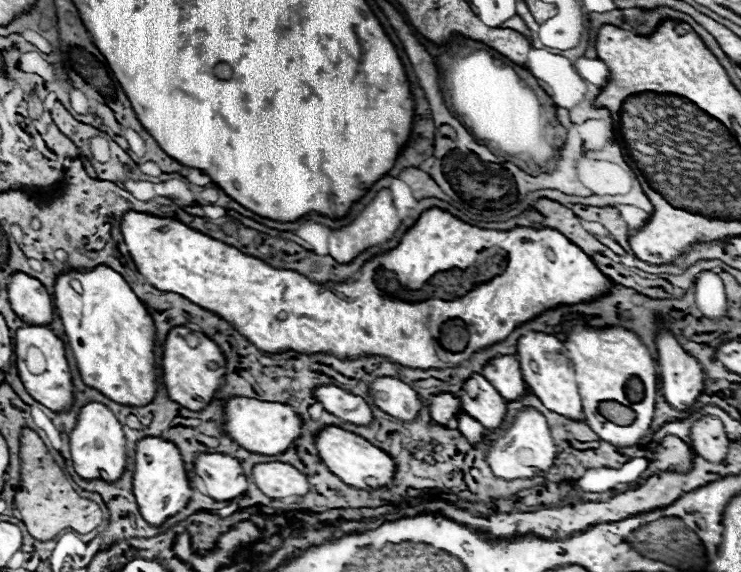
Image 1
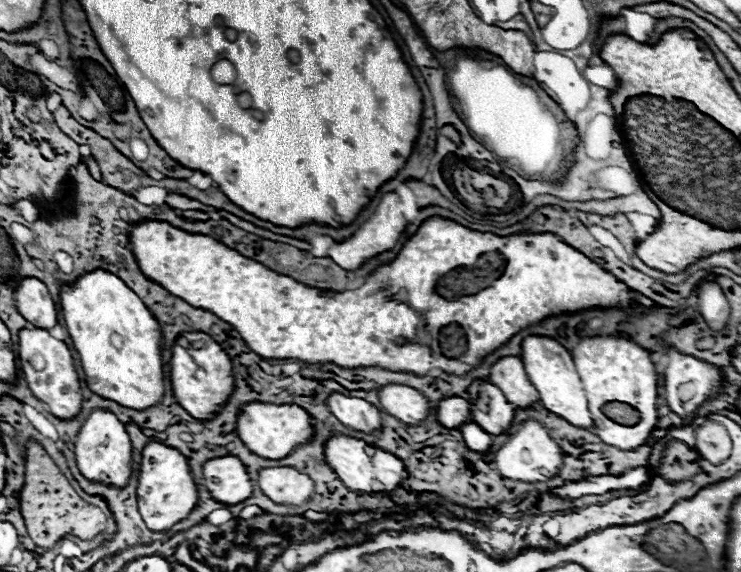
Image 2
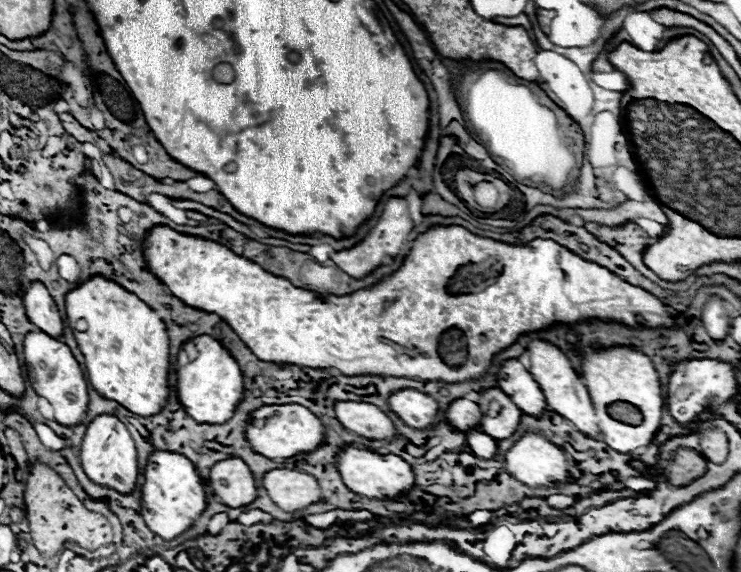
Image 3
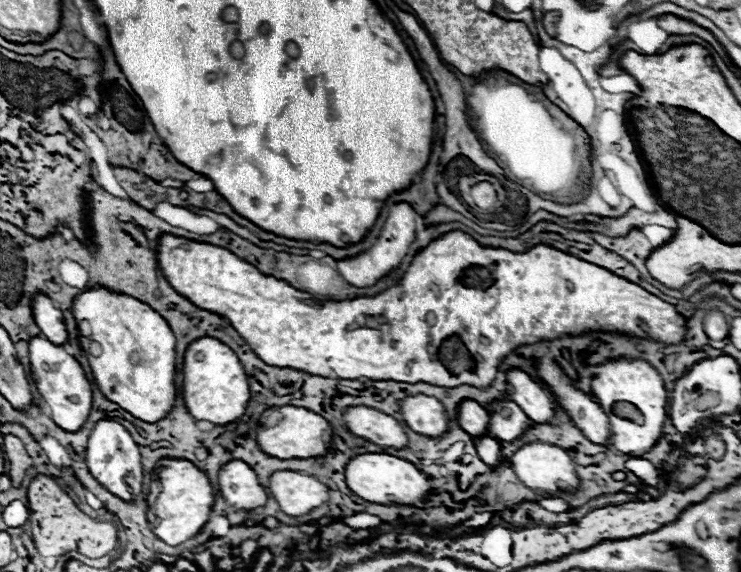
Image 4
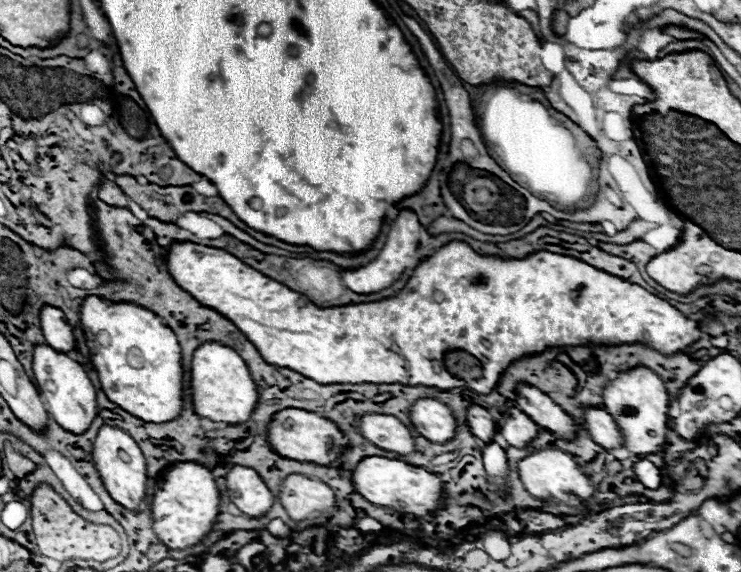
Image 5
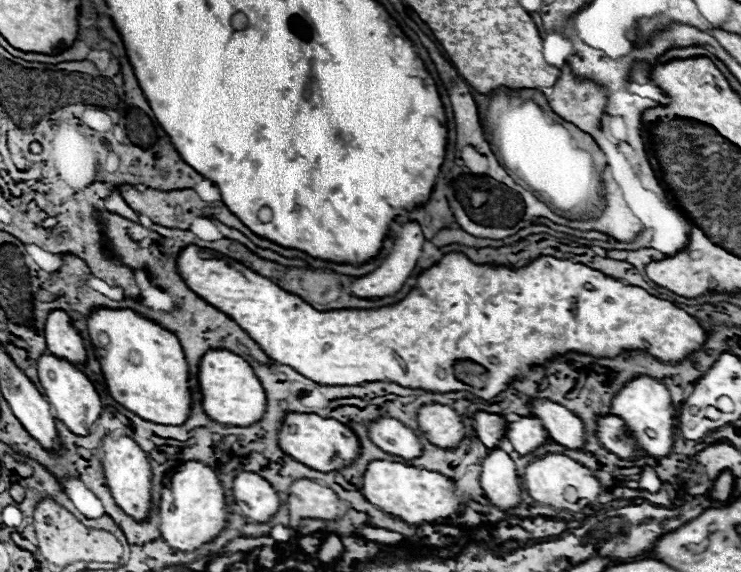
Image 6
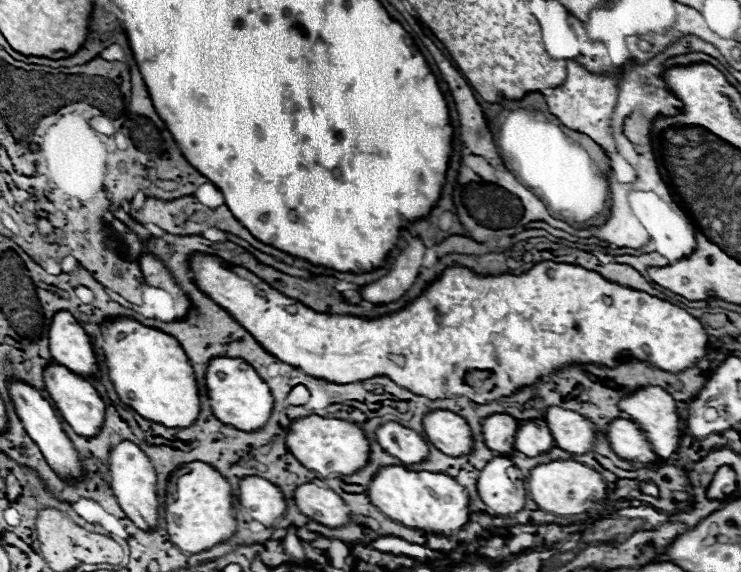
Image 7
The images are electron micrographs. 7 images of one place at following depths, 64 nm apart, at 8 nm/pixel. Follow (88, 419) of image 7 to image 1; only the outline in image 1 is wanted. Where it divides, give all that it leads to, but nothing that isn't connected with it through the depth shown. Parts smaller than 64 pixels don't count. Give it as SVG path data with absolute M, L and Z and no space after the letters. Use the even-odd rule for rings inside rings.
M24 326L24 328L16 330L14 346L16 346L16 368L20 372L20 378L24 382L24 388L28 390L28 394L34 400L38 400L40 404L44 404L46 408L50 408L52 412L68 410L74 404L74 384L72 384L72 374L70 374L64 342L60 338L56 338L52 334L52 330L46 326ZM30 348L38 348L46 358L46 370L42 374L32 374L26 366L26 354Z

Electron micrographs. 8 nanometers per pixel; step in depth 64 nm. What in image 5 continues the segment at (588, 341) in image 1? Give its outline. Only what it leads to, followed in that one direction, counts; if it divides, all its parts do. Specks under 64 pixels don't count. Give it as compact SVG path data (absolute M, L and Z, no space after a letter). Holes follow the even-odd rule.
M634 368L618 374L604 392L604 410L612 414L624 436L626 450L634 454L656 454L664 448L668 436L670 396L664 382L648 368ZM626 410L634 412L626 412Z

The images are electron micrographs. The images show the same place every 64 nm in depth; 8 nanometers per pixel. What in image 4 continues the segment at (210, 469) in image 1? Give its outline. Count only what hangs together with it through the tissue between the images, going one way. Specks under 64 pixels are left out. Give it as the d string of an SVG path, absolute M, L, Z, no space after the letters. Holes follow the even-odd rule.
M228 462L218 474L220 492L224 500L240 510L256 510L266 506L268 494L258 482L256 472L244 462Z

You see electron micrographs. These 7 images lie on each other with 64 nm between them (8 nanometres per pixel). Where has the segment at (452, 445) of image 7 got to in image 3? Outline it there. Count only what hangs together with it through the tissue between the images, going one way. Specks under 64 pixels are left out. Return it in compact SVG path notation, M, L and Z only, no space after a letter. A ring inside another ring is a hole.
M400 390L390 396L392 410L414 430L428 430L440 422L440 406L428 394L416 390Z

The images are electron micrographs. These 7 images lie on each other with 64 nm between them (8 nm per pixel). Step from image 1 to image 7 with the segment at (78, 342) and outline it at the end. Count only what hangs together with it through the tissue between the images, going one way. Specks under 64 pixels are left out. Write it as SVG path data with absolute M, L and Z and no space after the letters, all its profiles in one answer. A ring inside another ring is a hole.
M128 318L102 324L100 334L104 340L104 358L122 402L132 406L142 418L166 428L188 428L198 420L200 394L194 368L174 338Z

